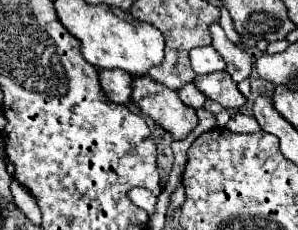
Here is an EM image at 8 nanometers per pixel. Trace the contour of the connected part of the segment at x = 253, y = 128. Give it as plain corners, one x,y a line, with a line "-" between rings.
234,114
230,118
230,122
226,124
226,128
230,132
238,132
238,134
252,134
252,132
260,132
262,128
256,124
254,116
246,116
246,114

